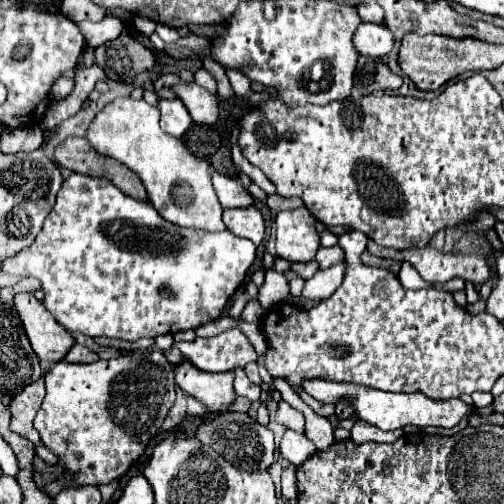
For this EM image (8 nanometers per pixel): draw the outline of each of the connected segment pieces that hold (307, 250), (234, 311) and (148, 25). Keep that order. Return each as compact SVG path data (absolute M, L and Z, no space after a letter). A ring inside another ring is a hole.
M307 208L279 212L277 218L277 256L313 260L321 238L315 228L315 218Z
M237 292L235 294L235 300L233 300L233 304L231 304L231 310L229 310L229 314L233 316L233 318L239 318L241 316L241 312L243 312L243 308L245 308L245 304L247 304L247 294L245 292Z
M143 16L133 18L133 26L135 26L135 30L141 32L143 36L149 36L151 32L155 32L155 22L153 22L153 20L147 20L147 18L143 18Z

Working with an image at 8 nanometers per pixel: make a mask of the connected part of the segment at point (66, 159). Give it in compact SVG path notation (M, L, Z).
M65 138L55 148L55 162L79 174L107 178L127 196L147 202L147 190L143 188L139 176L135 176L135 172L131 172L119 160L95 152L85 138Z

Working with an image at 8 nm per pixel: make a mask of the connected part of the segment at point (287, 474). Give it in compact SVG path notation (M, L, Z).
M289 466L287 470L283 470L281 476L281 492L285 500L293 500L297 498L297 480L295 480L295 466Z

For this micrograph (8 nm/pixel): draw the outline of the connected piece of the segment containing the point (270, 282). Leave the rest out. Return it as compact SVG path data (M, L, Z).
M265 274L265 284L259 290L259 302L263 308L279 304L289 294L289 280L283 274Z

